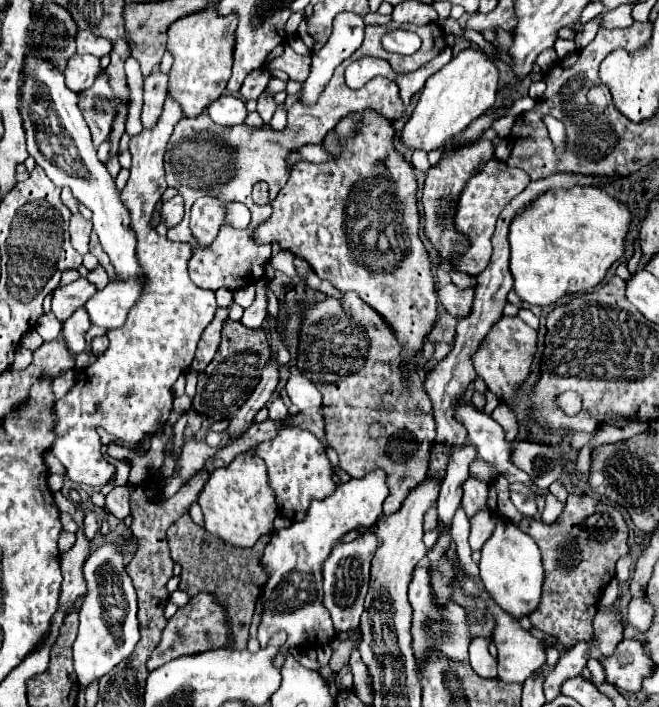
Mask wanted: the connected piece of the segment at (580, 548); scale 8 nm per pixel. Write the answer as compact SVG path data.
M568 495L568 501L564 505L562 515L552 523L546 525L540 519L524 517L518 527L528 533L542 551L542 565L544 565L544 585L542 585L542 599L536 607L536 611L530 615L530 621L536 629L552 635L562 643L566 649L572 649L578 641L590 643L594 639L594 627L592 619L598 611L596 603L600 597L602 587L614 577L614 567L620 557L628 553L628 527L622 519L620 511L616 511L612 505L602 503L590 495Z

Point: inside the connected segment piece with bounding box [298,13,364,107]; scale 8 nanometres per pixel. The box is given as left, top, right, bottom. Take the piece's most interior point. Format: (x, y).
(348, 32)

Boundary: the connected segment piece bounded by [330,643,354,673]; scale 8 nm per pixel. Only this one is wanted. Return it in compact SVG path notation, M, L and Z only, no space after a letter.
M340 643L338 645L338 651L332 655L330 659L330 669L334 669L334 673L338 673L344 665L348 665L348 659L350 659L350 651L352 651L352 643Z

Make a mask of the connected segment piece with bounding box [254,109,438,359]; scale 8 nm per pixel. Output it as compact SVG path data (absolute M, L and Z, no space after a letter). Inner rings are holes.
M366 109L362 113L352 113L344 117L334 129L328 133L322 147L334 159L326 163L310 163L298 161L290 169L290 179L278 197L272 201L274 213L266 223L262 223L254 231L254 239L258 243L278 241L282 249L292 251L296 257L308 261L314 273L320 279L330 281L338 291L354 291L358 297L372 305L378 313L386 317L392 325L398 341L402 341L402 357L418 355L426 335L430 333L436 321L436 289L430 255L418 235L420 231L420 213L418 213L418 183L414 175L414 165L404 159L404 155L394 147L394 123L380 115L374 109ZM388 185L388 193L378 195L374 187Z

